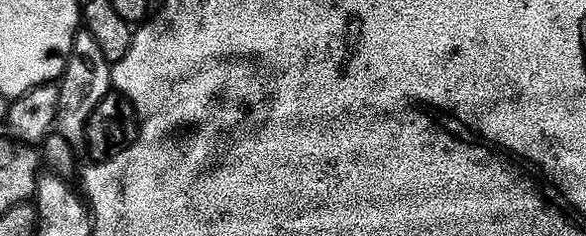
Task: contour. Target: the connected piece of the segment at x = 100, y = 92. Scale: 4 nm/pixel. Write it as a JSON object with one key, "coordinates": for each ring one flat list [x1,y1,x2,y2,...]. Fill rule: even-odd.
{"coordinates":[[80,29,73,37,72,47,65,59,65,67,57,82,57,119,55,132,76,147,85,142,87,121,104,95,111,92,111,62,104,59,100,47,90,32]]}

